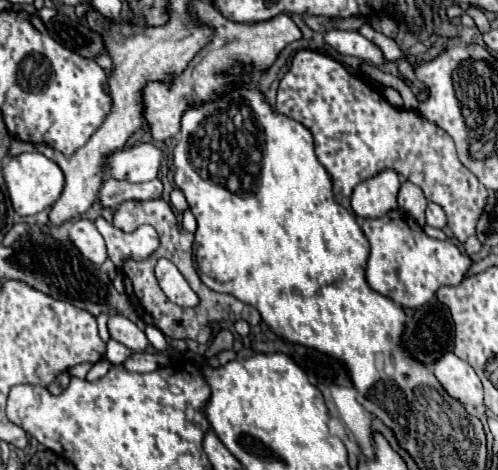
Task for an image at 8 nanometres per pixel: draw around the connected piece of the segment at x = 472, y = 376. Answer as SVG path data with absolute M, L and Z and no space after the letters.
M444 354L434 364L434 376L440 380L444 390L460 400L464 408L480 408L482 400L482 384L472 366L454 354Z

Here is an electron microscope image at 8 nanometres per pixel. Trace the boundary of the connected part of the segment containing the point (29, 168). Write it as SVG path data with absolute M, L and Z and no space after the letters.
M28 152L28 154L14 156L4 166L4 178L6 178L12 206L14 206L16 214L20 214L20 216L34 216L42 210L50 208L60 198L60 192L64 188L64 174L58 168L58 164L54 164L40 152Z

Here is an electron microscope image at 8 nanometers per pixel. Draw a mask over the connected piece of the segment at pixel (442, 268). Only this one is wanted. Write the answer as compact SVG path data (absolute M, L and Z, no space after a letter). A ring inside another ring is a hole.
M392 210L376 220L364 220L362 232L370 242L366 268L370 288L404 308L418 308L432 300L438 288L460 284L474 264L472 258L458 250L450 240L432 240L426 236L416 220L400 210Z

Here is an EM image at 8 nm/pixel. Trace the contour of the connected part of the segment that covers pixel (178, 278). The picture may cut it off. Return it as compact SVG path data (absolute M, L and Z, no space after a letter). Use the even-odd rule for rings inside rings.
M160 258L156 262L156 280L162 292L166 294L166 298L172 300L174 304L178 306L196 306L198 304L198 296L194 294L194 290L188 286L180 270L170 260Z

